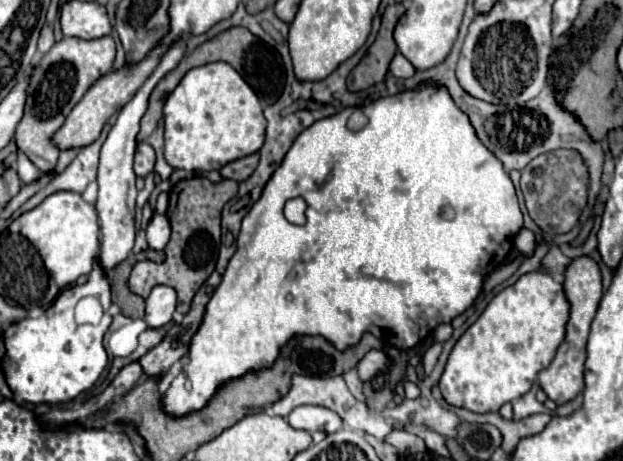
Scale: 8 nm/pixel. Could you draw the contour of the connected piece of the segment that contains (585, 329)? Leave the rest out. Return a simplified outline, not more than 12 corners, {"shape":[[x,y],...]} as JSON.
{"shape":[[574,258],[564,272],[566,338],[538,374],[556,404],[584,388],[586,342],[602,298],[600,266]]}

